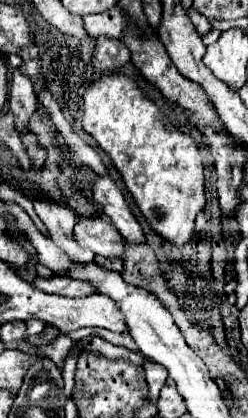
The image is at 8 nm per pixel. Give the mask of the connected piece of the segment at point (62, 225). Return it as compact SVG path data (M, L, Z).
M36 199L32 201L36 215L40 217L40 221L46 225L50 239L64 251L70 253L70 257L76 257L76 263L92 263L94 261L94 253L90 251L78 251L78 245L74 243L74 225L76 225L76 215L72 215L72 211L68 211L66 207L60 207L56 201L52 199Z

